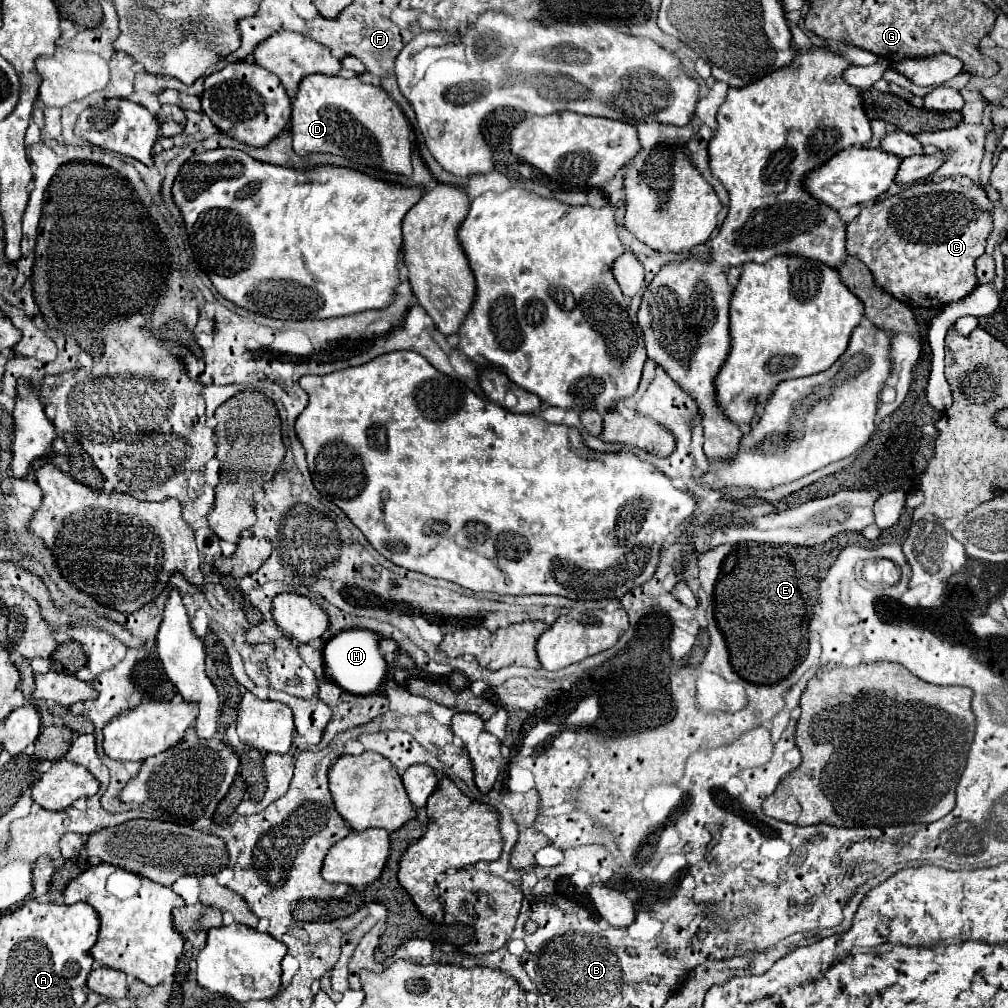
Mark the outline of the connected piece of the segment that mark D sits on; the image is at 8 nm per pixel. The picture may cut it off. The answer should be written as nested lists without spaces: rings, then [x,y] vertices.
[[[305,76],[293,100],[291,134],[293,150],[301,156],[329,152],[369,168],[411,174],[413,132],[405,114],[383,88],[363,82],[359,76]]]

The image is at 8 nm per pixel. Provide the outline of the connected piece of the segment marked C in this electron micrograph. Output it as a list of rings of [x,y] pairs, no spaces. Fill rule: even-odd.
[[[953,176],[953,178],[945,178],[943,182],[925,182],[925,184],[917,184],[913,188],[907,188],[895,196],[889,196],[889,198],[883,198],[883,200],[877,200],[871,208],[863,206],[859,216],[847,224],[847,252],[855,258],[859,258],[873,274],[875,278],[875,286],[881,288],[883,292],[891,294],[893,298],[901,300],[903,304],[911,306],[911,308],[943,308],[951,302],[959,302],[959,300],[965,300],[967,296],[973,294],[973,290],[979,286],[979,280],[977,280],[977,274],[975,274],[975,260],[985,252],[985,244],[987,244],[987,238],[991,234],[991,224],[993,224],[993,200],[989,198],[987,190],[981,188],[979,184],[971,182],[969,178],[965,176]]]

